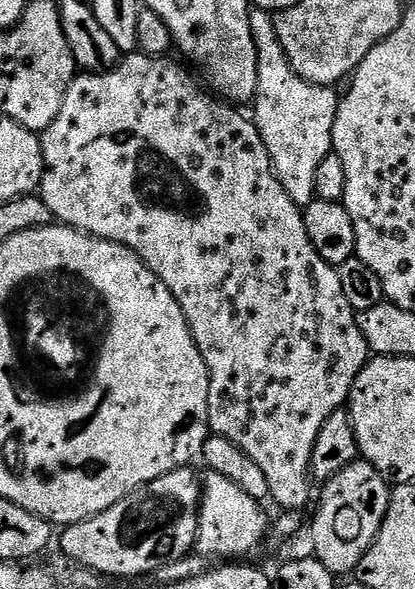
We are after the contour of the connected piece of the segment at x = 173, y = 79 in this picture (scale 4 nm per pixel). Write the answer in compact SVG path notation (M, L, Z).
M129 53L112 69L100 73L81 73L74 78L63 97L59 117L55 117L55 121L51 121L49 128L40 136L45 176L41 179L39 197L58 224L134 251L149 271L163 281L165 288L180 305L195 345L209 370L207 409L210 432L216 438L231 441L243 449L243 453L247 453L247 457L259 465L263 477L267 477L269 499L277 502L282 512L297 513L302 510L300 507L309 503L309 466L311 453L315 449L315 437L319 437L319 429L323 429L325 422L348 404L349 391L355 377L359 377L369 362L371 352L357 324L358 316L347 305L347 297L343 297L343 285L339 285L337 268L315 253L315 245L311 245L311 237L307 237L302 208L297 207L291 197L287 197L283 185L277 180L267 145L263 145L263 137L257 131L256 122L248 118L245 120L237 112L240 110L218 101L204 90L201 92L179 64L169 61L165 57Z

